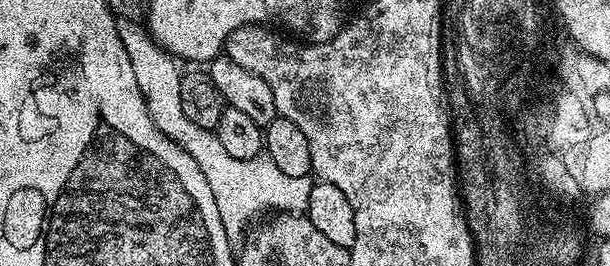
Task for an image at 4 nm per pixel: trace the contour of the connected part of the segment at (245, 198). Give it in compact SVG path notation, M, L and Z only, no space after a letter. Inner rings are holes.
M117 19L117 29L119 31L119 41L123 41L123 49L127 49L127 57L131 60L131 69L135 72L135 81L139 85L139 93L143 93L143 101L145 102L145 108L149 110L151 121L155 121L155 125L168 139L180 143L182 149L187 153L191 153L191 157L195 157L195 165L199 165L199 169L207 177L207 185L211 185L211 193L215 193L215 205L219 205L219 217L223 221L223 229L227 233L230 244L240 244L247 235L245 226L256 215L263 214L268 207L277 207L273 209L308 208L311 189L314 185L314 180L309 175L291 177L290 174L283 173L283 169L279 169L279 165L275 165L275 161L271 161L271 157L264 153L251 160L240 160L231 157L226 149L223 149L223 145L217 140L217 136L214 135L212 130L200 128L183 113L179 93L183 71L182 68L177 68L179 66L178 60L170 55L168 51L162 49L138 20Z

